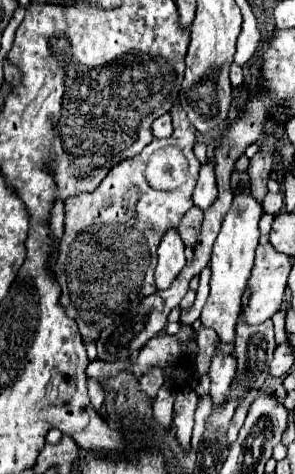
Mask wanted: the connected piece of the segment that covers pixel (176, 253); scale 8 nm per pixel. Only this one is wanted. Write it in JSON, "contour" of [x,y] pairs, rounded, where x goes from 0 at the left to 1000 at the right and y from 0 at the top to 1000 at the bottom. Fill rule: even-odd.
{"contour":[[[569,483],[536,517],[536,559],[522,576],[529,605],[569,605],[624,559],[631,559],[624,513],[597,483]]]}

